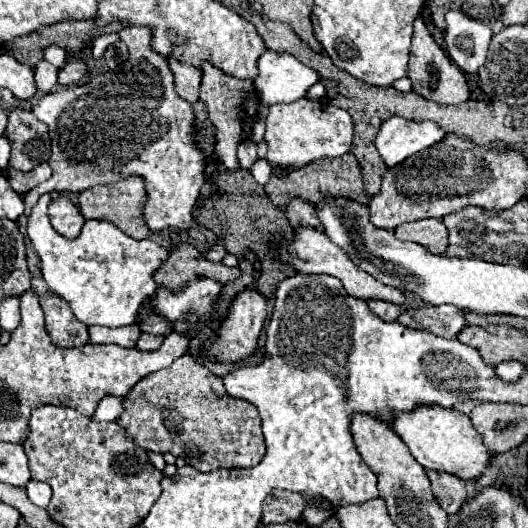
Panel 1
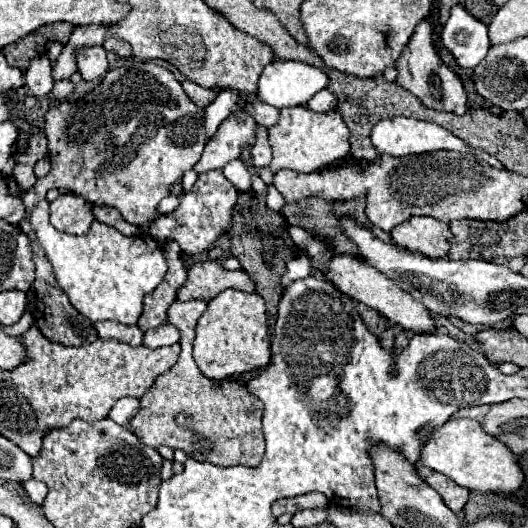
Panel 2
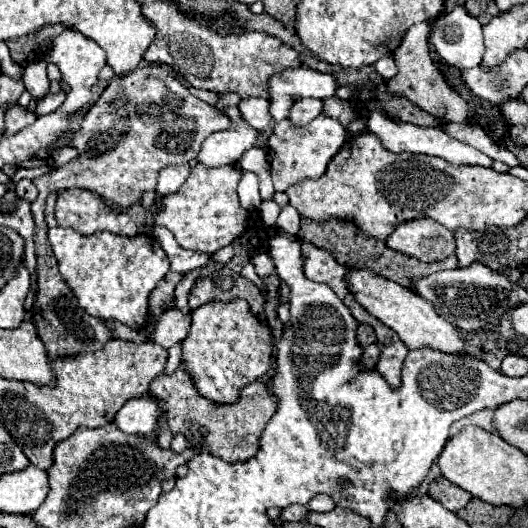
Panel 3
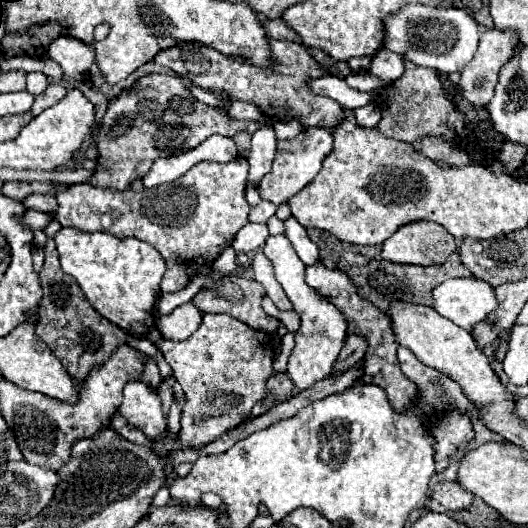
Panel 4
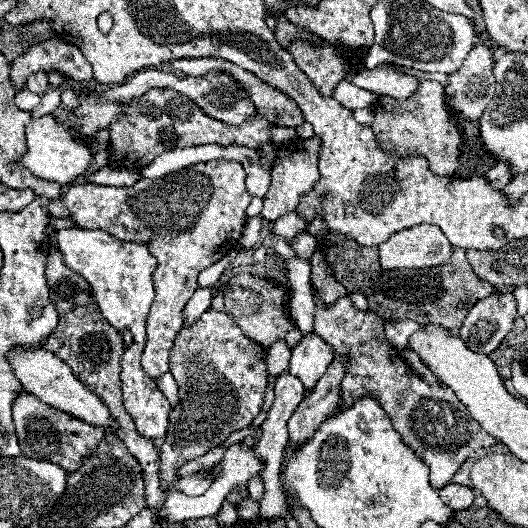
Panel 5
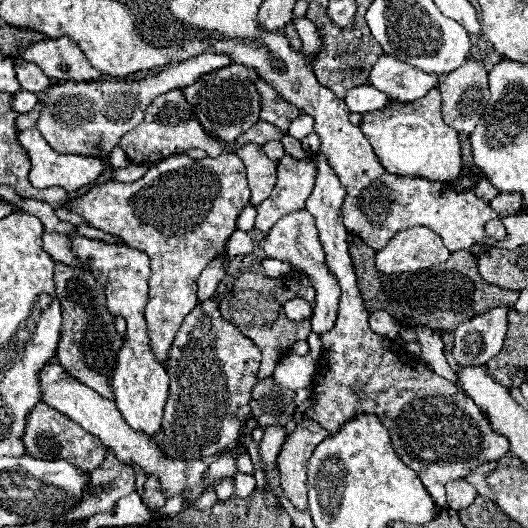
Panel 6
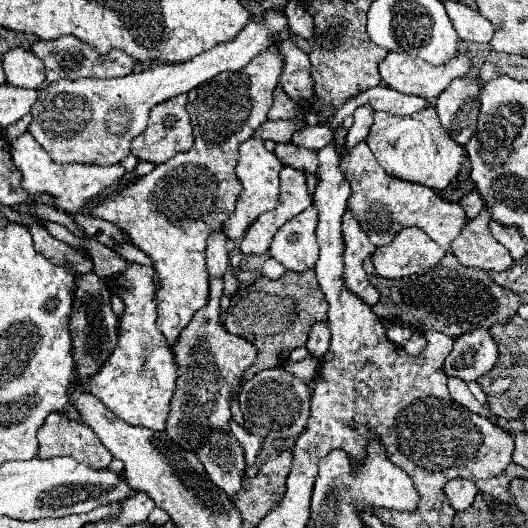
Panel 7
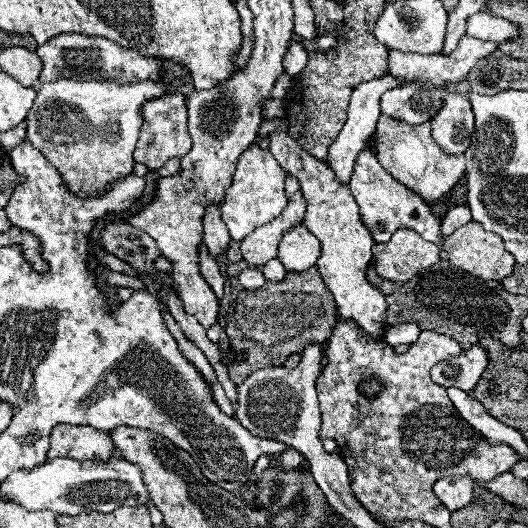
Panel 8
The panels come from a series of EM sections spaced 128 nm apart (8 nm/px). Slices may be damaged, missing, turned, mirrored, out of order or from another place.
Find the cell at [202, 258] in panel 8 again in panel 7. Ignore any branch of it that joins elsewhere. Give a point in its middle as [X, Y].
[211, 362]

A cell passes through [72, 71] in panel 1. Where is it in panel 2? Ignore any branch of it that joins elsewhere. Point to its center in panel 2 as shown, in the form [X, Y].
[61, 90]

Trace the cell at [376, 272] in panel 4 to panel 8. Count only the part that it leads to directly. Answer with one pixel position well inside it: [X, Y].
[444, 299]

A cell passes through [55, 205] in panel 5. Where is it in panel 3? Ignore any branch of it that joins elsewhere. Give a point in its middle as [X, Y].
[26, 191]

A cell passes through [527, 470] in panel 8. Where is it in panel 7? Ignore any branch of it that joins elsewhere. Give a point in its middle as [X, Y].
[527, 452]

